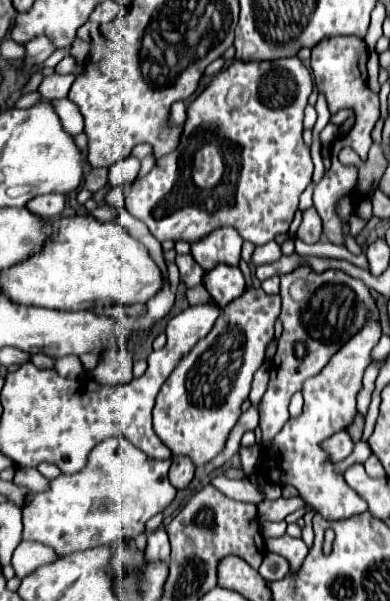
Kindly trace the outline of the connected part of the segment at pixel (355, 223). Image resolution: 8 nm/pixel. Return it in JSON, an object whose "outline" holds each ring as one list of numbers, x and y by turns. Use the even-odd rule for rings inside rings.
{"outline":[[351,211,351,217,349,217,349,233,351,233,351,237,357,237,363,231,365,225,367,225,367,219,363,219,355,211]]}

